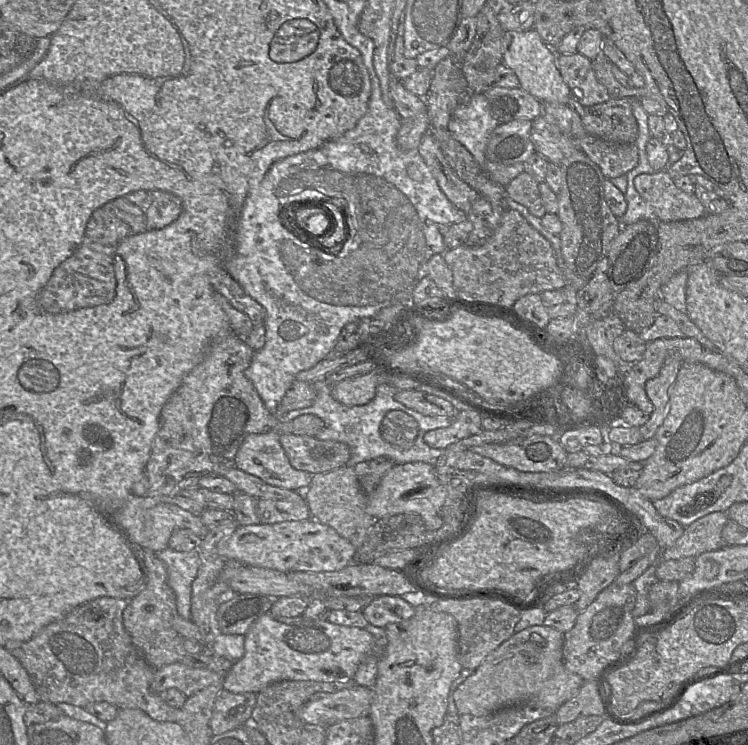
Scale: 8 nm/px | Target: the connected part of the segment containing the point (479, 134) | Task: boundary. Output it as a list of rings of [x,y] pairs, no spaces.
[[[471,93],[467,103],[456,106],[448,130],[474,157],[484,171],[486,147],[499,122],[493,117],[488,99],[484,94]]]

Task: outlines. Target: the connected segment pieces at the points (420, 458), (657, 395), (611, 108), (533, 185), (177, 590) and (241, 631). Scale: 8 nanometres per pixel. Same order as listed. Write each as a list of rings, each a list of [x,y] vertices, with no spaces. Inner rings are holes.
[[[315,381],[313,383],[316,397],[314,403],[305,408],[290,410],[280,419],[288,422],[295,418],[312,414],[324,422],[323,428],[316,433],[315,437],[320,440],[335,440],[346,443],[351,448],[351,456],[346,466],[354,467],[356,464],[371,460],[380,456],[391,459],[395,464],[405,464],[411,462],[425,462],[435,465],[436,461],[445,454],[445,449],[431,448],[424,441],[425,434],[430,430],[449,427],[453,419],[441,416],[425,416],[413,409],[410,409],[402,403],[395,400],[394,395],[401,390],[387,383],[379,384],[376,387],[375,397],[367,404],[358,406],[346,406],[332,397],[333,385],[325,381]],[[401,410],[417,421],[419,425],[419,434],[412,447],[408,449],[399,448],[385,441],[380,434],[380,424],[388,411]]]
[[[668,357],[659,374],[646,383],[646,393],[654,409],[647,423],[640,427],[643,440],[654,438],[658,428],[664,422],[669,409],[670,390],[682,363],[679,357]]]
[[[611,98],[605,103],[584,107],[581,121],[587,134],[618,144],[636,142],[638,124],[632,111],[634,100],[638,99]]]
[[[523,171],[505,188],[507,197],[525,206],[537,218],[542,218],[546,210],[538,188],[539,183]]]
[[[168,547],[156,555],[166,565],[168,584],[175,594],[178,614],[191,620],[192,584],[201,565],[199,549],[179,552]]]
[[[237,594],[230,601],[221,604],[217,620],[222,634],[244,635],[251,625],[270,611],[274,599],[256,594]]]

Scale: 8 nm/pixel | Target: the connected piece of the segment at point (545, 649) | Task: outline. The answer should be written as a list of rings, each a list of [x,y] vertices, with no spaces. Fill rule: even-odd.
[[[545,625],[530,626],[514,633],[490,652],[474,673],[454,693],[458,715],[486,716],[515,705],[538,706],[556,711],[574,696],[584,679],[569,671],[563,661],[562,632]]]

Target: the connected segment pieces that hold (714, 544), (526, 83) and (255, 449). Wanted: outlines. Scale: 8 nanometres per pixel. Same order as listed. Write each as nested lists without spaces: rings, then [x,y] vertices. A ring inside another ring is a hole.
[[[714,512],[693,522],[670,548],[664,549],[662,561],[696,558],[702,553],[719,550],[725,546],[722,529],[729,521],[726,513]]]
[[[535,29],[528,31],[506,31],[502,39],[502,64],[512,69],[517,75],[520,87],[544,102],[567,105],[570,99],[570,89],[563,81],[558,70],[555,51],[541,39]]]
[[[276,432],[249,434],[239,447],[235,457],[235,467],[260,478],[265,483],[292,491],[304,492],[313,475],[292,467]]]

